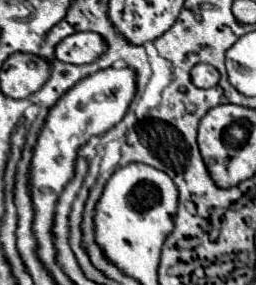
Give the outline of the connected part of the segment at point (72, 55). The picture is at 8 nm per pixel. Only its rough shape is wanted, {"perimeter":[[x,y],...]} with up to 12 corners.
{"perimeter":[[73,33],[55,57],[63,63],[87,65],[107,51],[101,35]]}

